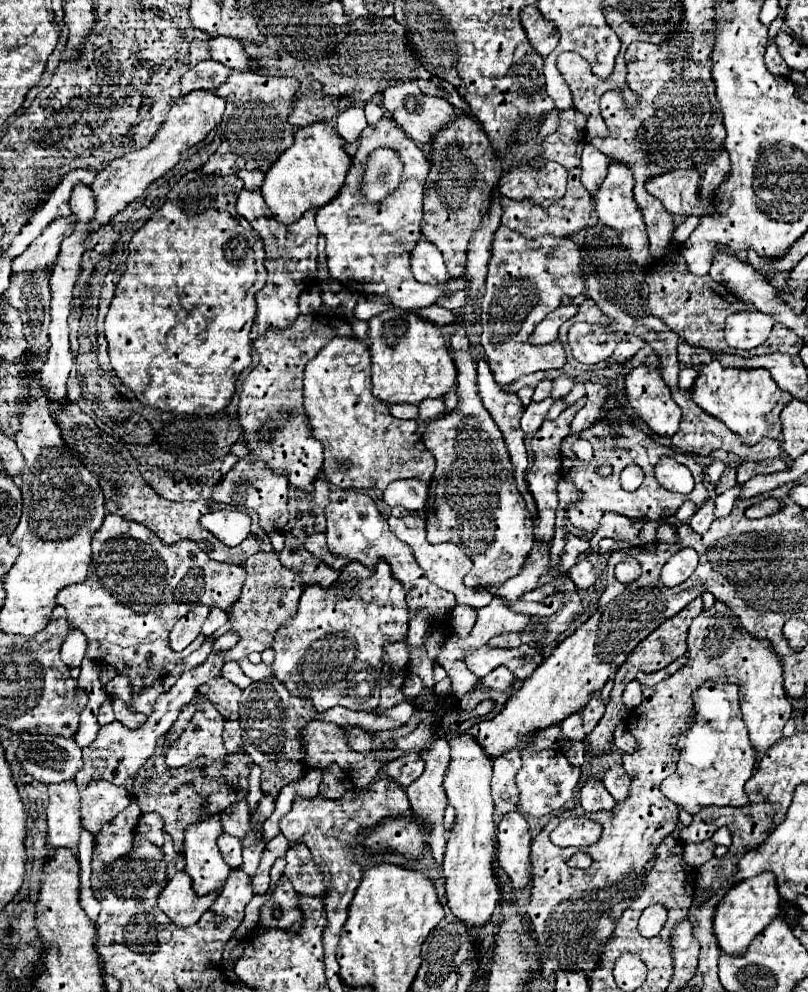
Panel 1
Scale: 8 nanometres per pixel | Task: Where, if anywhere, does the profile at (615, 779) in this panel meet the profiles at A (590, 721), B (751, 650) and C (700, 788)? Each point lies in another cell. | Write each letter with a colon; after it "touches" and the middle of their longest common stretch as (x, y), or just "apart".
A: apart
B: touches (630, 783)
C: apart

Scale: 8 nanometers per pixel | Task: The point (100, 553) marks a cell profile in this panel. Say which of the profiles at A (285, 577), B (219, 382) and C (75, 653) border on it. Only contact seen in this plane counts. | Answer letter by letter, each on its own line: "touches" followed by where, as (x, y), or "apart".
A: touches (241, 588)
B: apart
C: touches (84, 634)

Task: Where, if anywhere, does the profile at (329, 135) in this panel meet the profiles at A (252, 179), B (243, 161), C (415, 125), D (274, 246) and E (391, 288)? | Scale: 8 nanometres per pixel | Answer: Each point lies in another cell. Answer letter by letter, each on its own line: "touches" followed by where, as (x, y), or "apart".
A: touches (262, 180)
B: touches (282, 151)
C: apart
D: touches (274, 214)
E: touches (342, 185)

